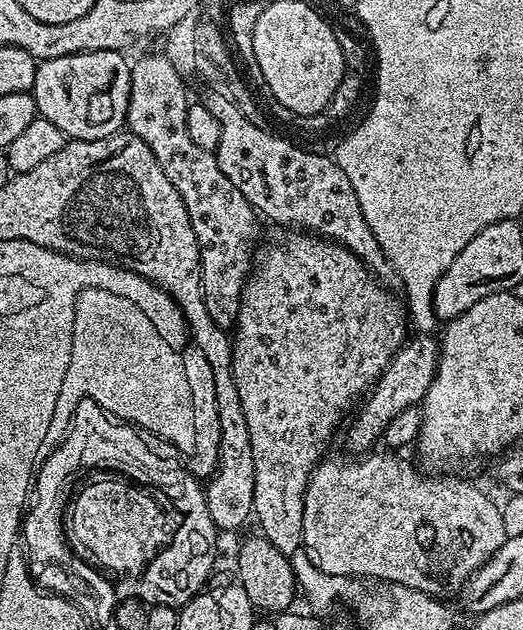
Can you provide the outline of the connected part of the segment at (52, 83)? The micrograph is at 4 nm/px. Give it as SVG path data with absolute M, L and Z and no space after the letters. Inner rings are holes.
M116 49L63 55L38 64L31 90L39 116L55 123L74 141L103 139L125 125L129 102L130 62Z

